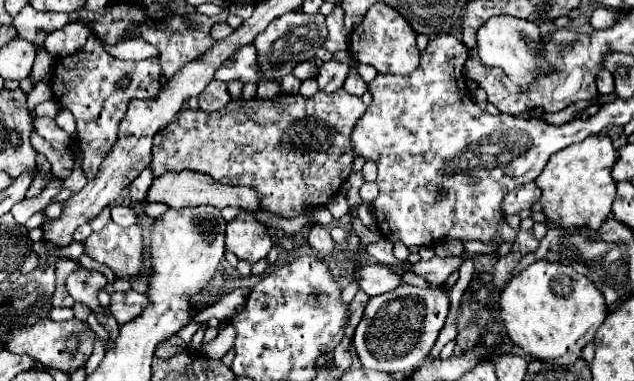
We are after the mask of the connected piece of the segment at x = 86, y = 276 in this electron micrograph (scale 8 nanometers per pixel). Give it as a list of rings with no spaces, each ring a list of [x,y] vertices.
[[[80,267],[78,271],[74,271],[68,279],[66,279],[66,287],[68,293],[74,297],[74,301],[80,301],[84,305],[88,305],[91,311],[102,313],[104,307],[98,301],[98,291],[106,285],[106,277],[98,271],[88,271],[84,267]]]

